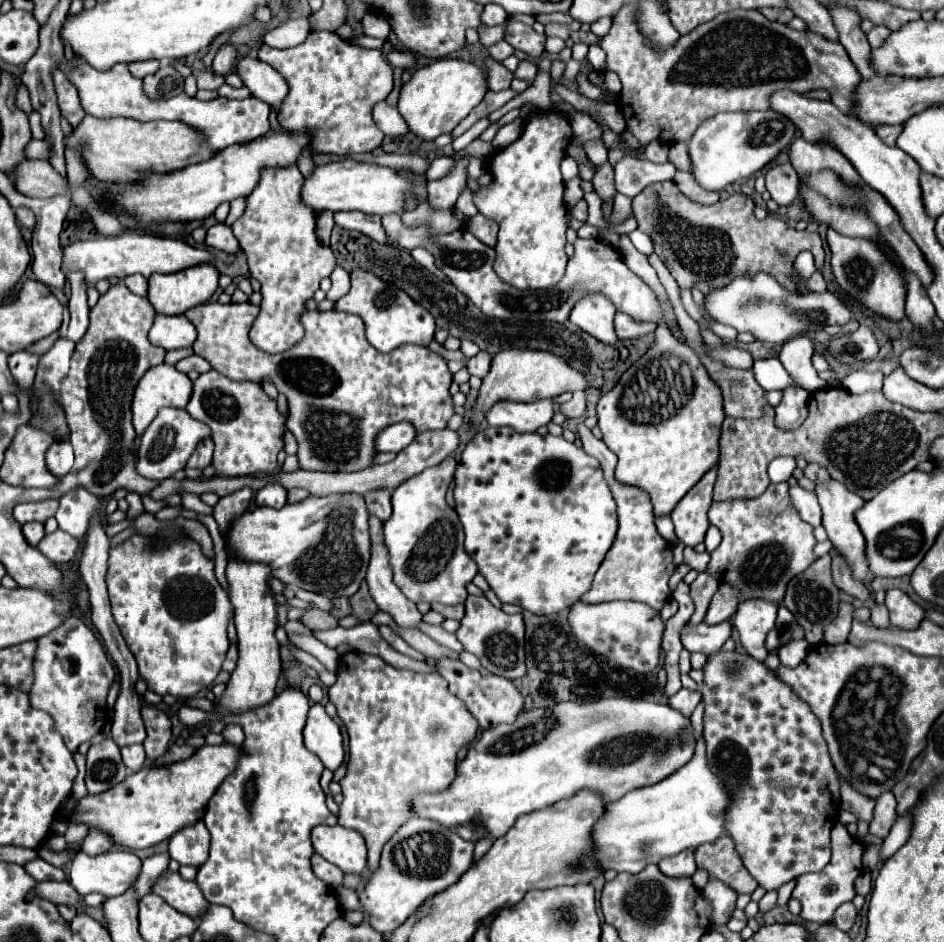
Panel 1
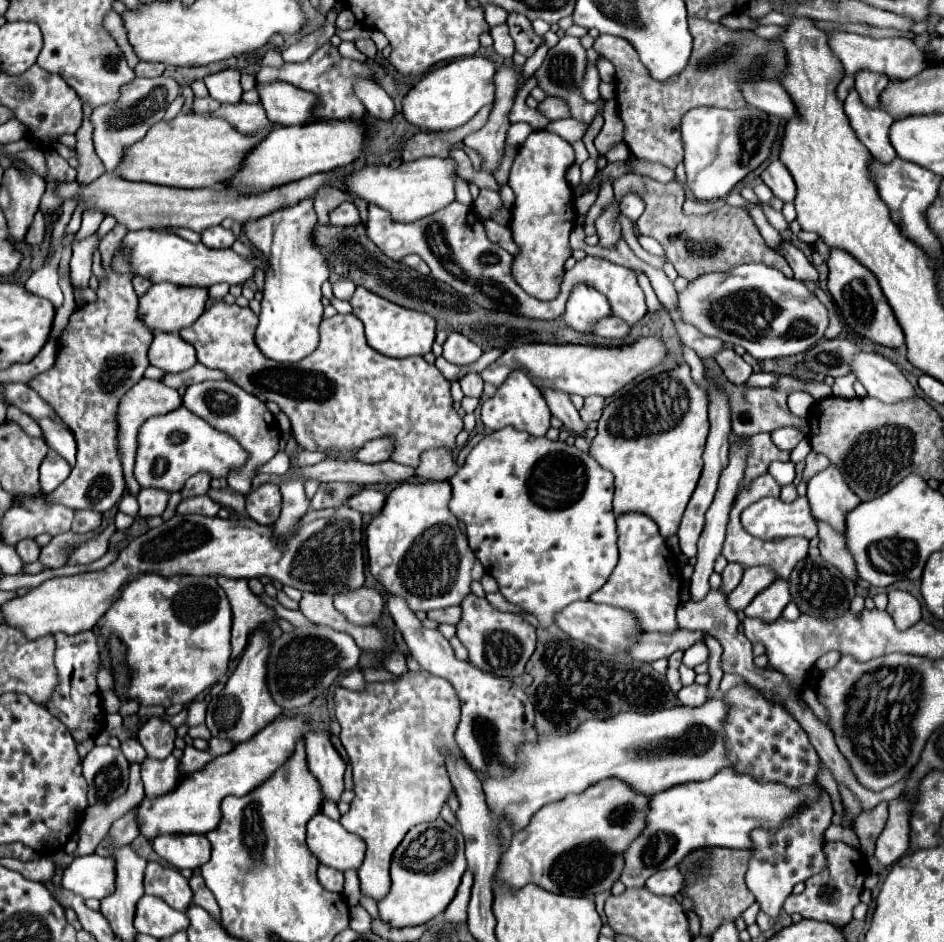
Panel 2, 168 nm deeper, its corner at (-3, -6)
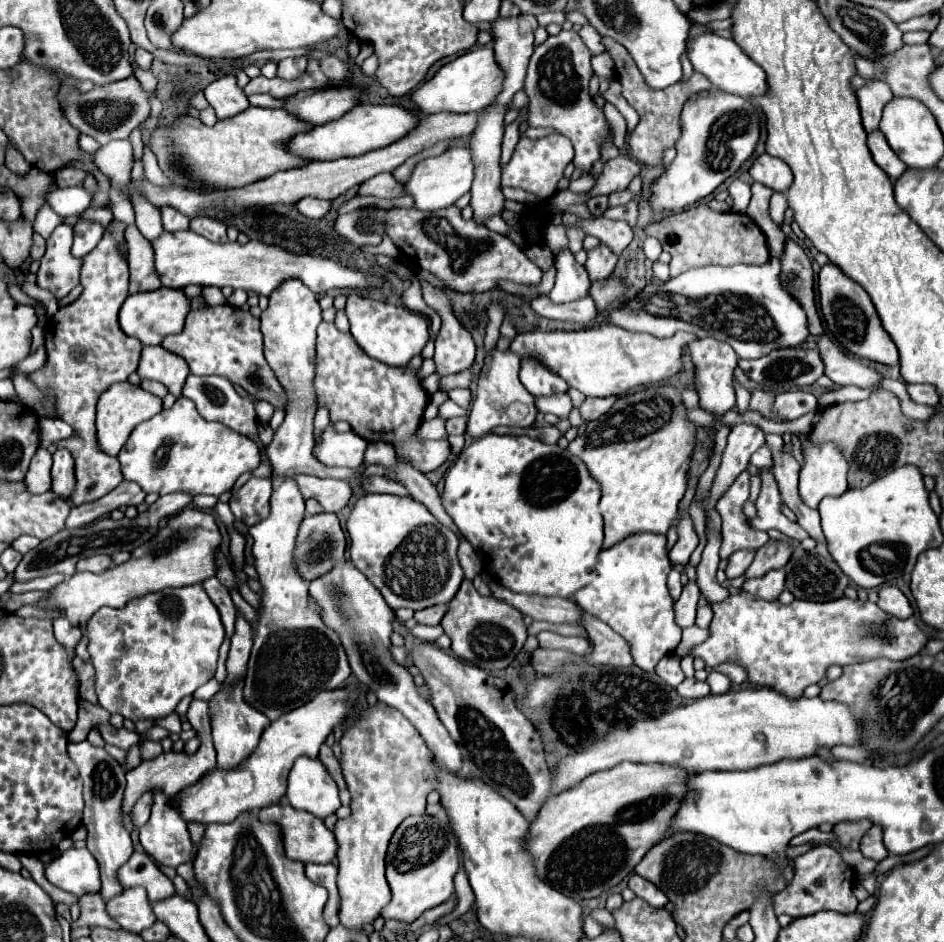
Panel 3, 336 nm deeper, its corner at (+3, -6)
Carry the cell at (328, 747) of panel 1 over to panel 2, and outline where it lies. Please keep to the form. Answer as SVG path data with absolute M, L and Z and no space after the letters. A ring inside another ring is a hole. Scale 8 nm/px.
M309 732L305 736L305 752L307 752L307 768L317 778L321 786L323 800L339 802L345 786L343 786L343 772L345 762L329 742L327 732Z

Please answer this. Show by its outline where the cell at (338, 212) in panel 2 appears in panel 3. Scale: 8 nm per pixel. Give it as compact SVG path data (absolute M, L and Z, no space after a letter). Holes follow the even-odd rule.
M305 198L305 202L299 202L297 210L309 218L323 218L331 210L331 202L317 200L317 198Z

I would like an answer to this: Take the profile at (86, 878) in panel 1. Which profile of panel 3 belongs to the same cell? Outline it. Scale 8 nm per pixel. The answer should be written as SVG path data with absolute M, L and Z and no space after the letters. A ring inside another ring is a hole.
M69 848L57 860L45 868L47 880L81 898L83 894L95 894L101 890L97 860L87 848Z

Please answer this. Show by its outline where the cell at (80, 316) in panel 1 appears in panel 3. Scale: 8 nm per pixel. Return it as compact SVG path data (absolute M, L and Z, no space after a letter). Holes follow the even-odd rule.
M81 220L73 226L73 248L71 248L71 254L75 258L83 258L85 254L89 254L101 240L103 236L103 226L97 224L97 222L87 222L87 220Z

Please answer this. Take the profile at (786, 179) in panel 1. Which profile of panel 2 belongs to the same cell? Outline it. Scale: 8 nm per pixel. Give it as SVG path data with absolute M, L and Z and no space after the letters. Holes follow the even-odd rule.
M773 160L763 172L761 180L771 188L771 192L781 198L783 202L793 202L795 198L795 182L793 176L789 174L787 166L779 160Z

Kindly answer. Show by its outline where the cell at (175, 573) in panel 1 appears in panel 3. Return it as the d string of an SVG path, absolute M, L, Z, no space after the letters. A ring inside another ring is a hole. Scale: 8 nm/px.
M201 584L183 588L165 588L163 592L151 592L139 600L131 600L123 608L101 608L87 622L87 650L95 666L95 684L99 704L111 714L119 712L129 720L163 718L175 710L183 696L193 694L199 686L215 676L217 652L225 638L219 610L207 596Z

